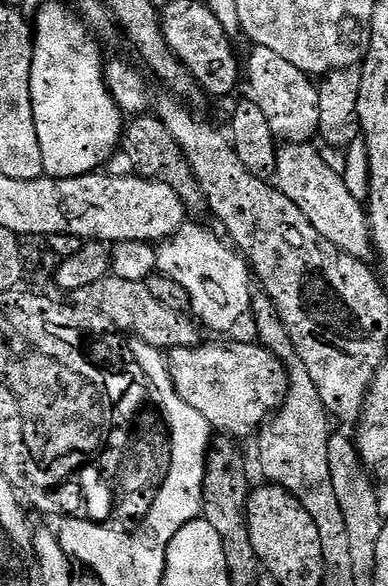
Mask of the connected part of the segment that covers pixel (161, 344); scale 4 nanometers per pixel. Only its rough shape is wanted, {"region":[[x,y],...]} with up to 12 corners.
{"region":[[109,276],[70,302],[161,352],[206,338],[146,282]]}

